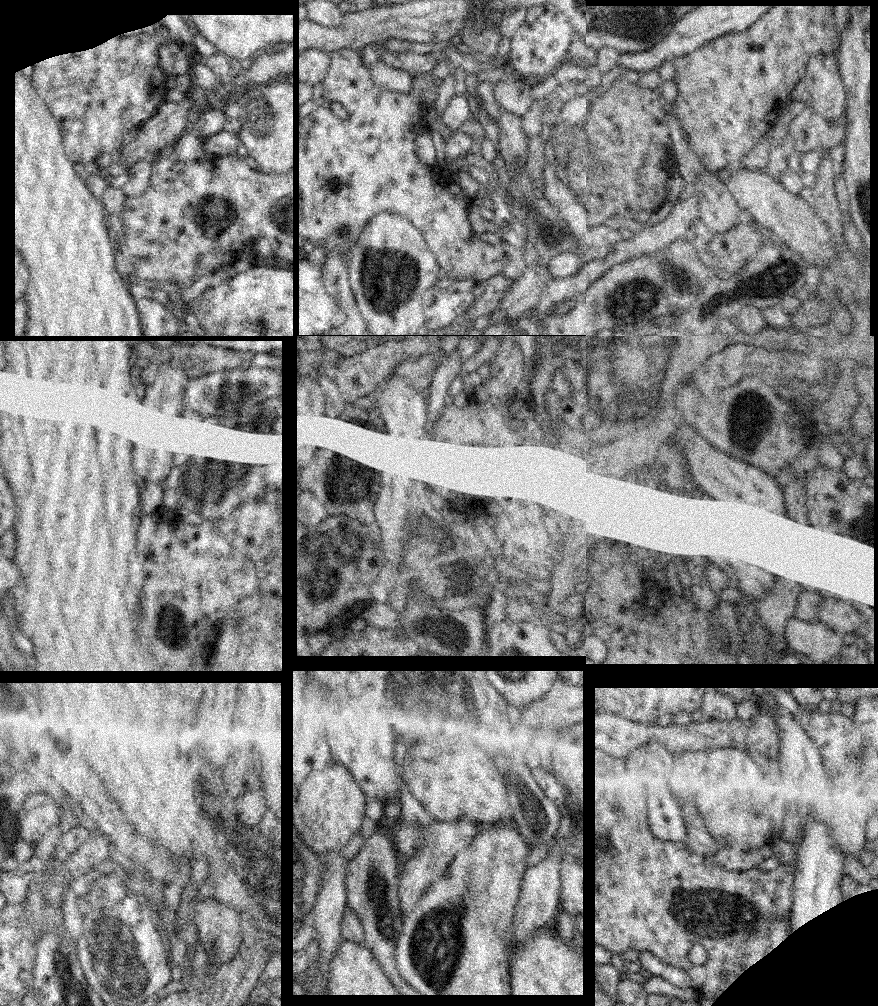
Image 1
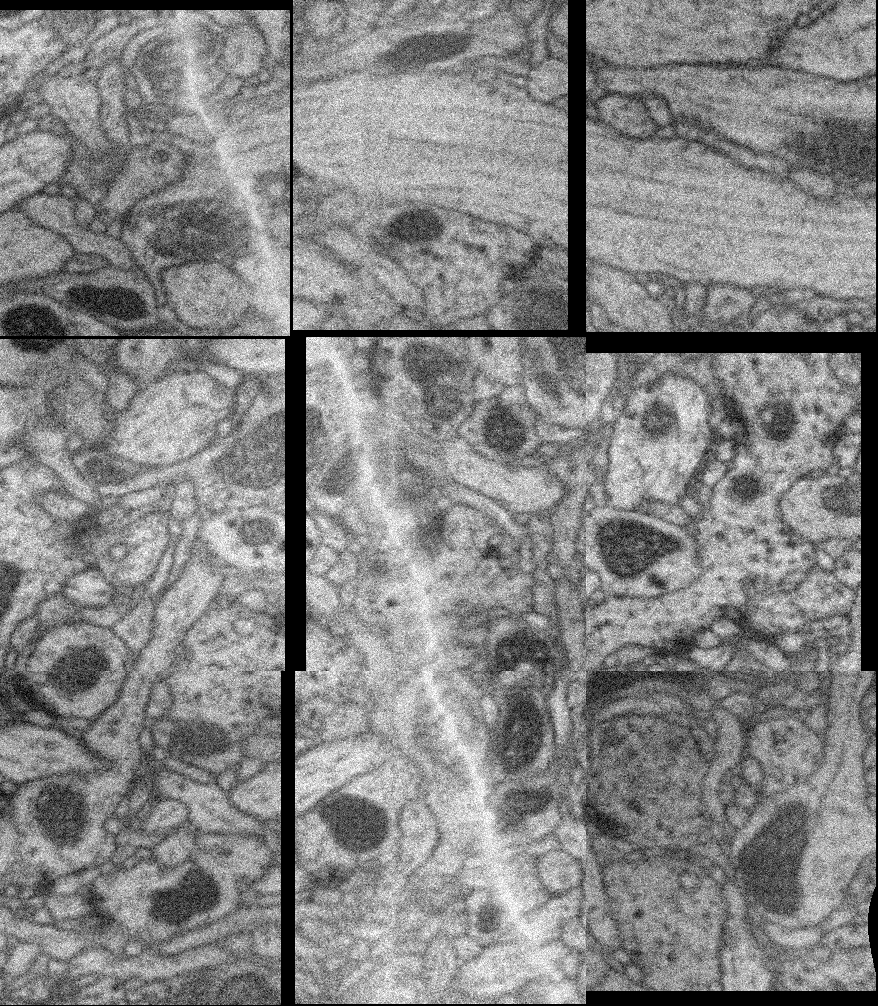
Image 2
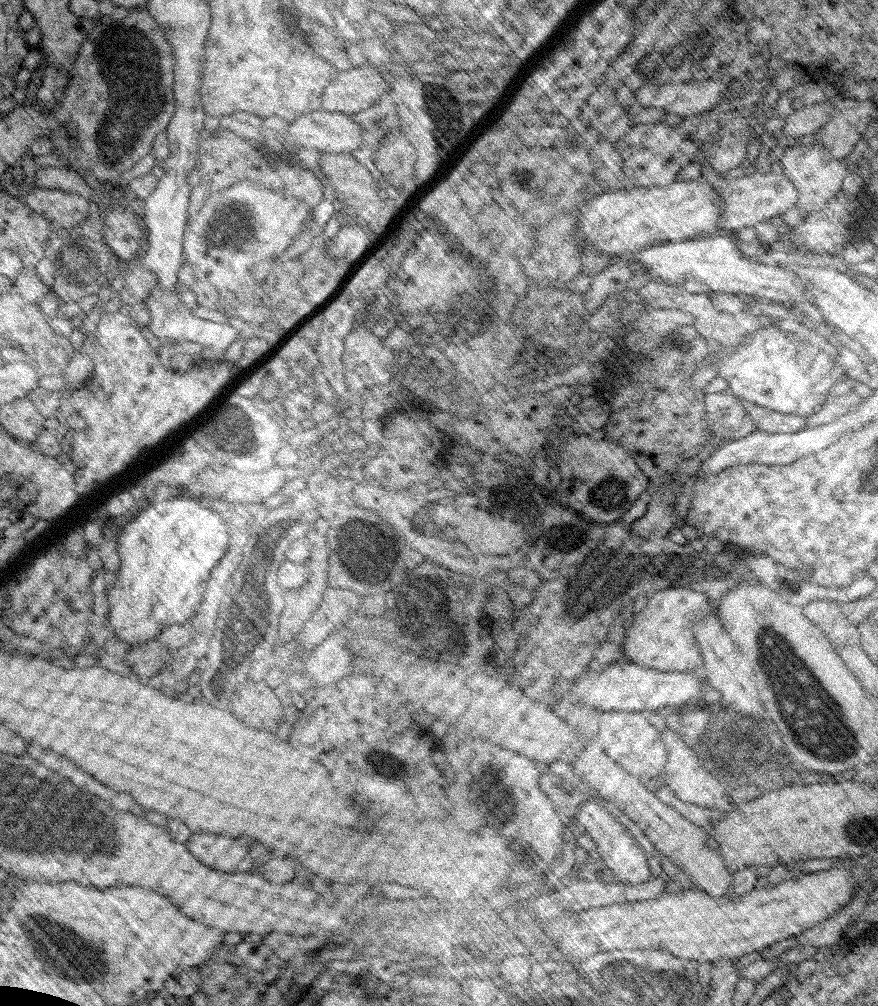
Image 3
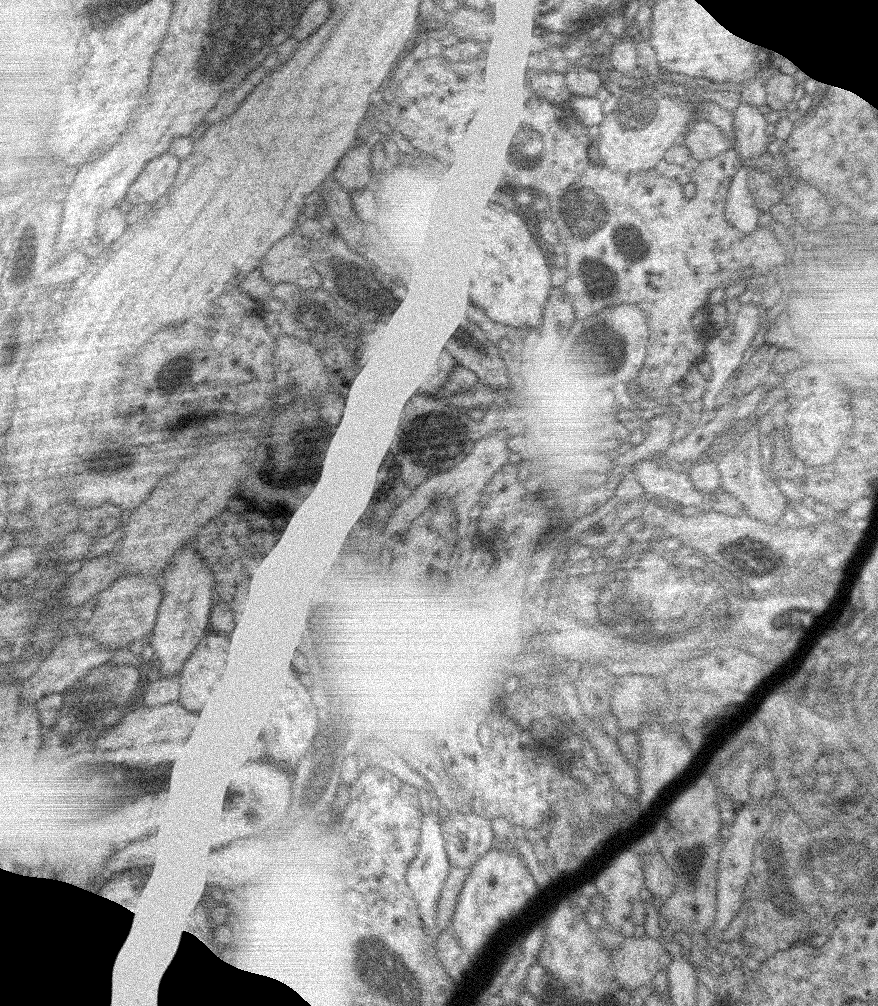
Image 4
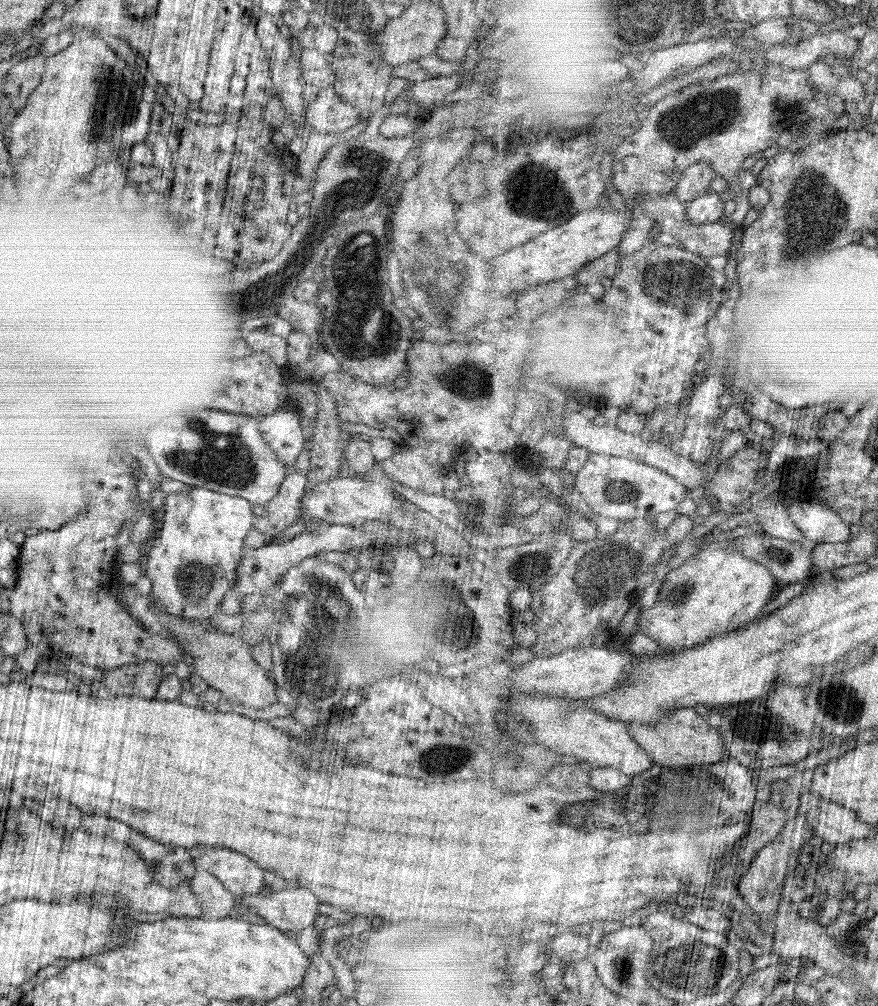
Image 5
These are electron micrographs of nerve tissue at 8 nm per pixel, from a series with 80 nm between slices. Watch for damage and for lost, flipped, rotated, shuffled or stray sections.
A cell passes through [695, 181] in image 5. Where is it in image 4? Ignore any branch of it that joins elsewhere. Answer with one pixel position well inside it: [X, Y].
[660, 879]

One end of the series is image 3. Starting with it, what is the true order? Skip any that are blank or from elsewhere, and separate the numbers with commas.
3, 4, 1, 2, 5

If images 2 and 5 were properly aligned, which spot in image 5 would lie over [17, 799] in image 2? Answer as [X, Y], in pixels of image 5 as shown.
[859, 226]

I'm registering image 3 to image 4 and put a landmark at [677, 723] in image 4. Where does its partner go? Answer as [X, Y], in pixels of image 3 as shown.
[553, 231]

